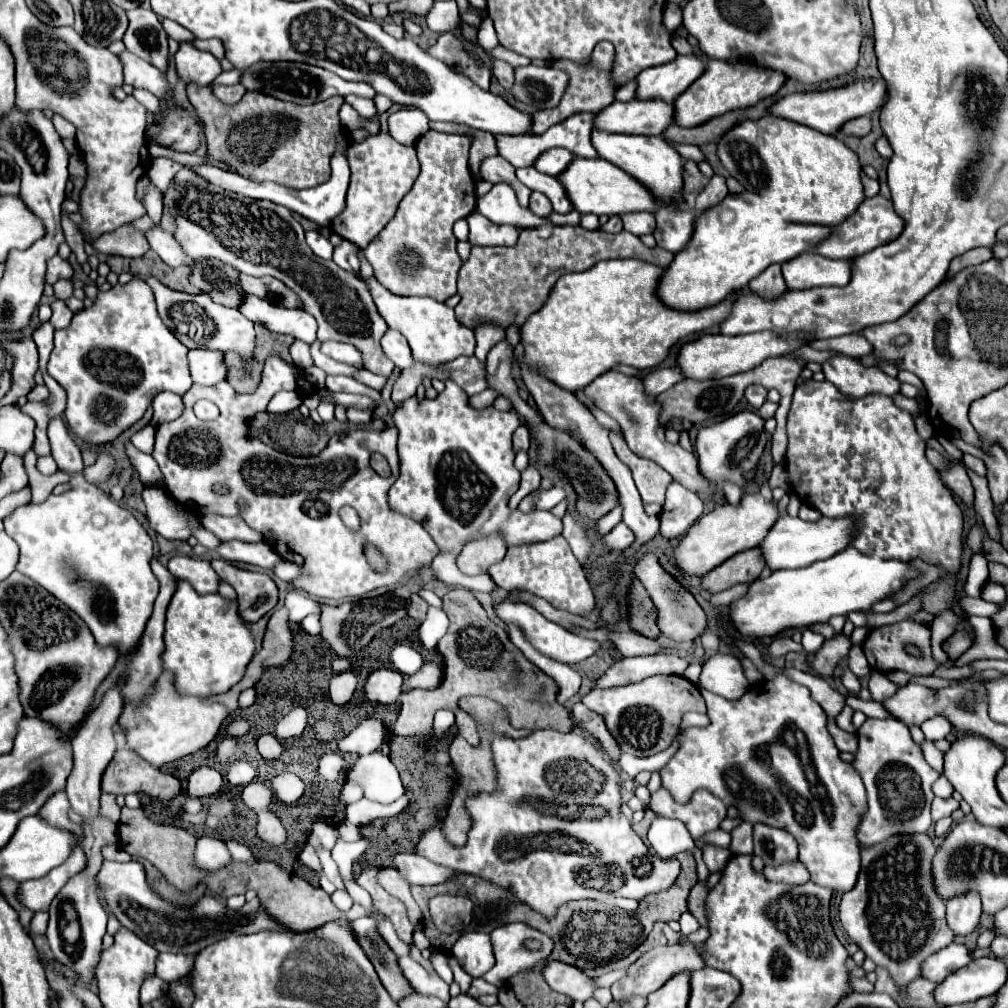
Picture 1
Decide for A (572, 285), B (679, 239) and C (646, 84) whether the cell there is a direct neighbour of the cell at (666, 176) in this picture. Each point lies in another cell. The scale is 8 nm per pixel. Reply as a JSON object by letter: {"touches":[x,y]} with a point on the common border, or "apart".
{"A":"apart","B":{"touches":[672,207]},"C":"apart"}

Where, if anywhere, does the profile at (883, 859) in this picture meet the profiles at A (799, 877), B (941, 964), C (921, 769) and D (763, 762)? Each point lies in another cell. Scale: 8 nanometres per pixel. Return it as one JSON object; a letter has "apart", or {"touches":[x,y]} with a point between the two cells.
{"A":"apart","B":{"touches":[932,953]},"C":{"touches":[890,836]},"D":{"touches":[858,872]}}

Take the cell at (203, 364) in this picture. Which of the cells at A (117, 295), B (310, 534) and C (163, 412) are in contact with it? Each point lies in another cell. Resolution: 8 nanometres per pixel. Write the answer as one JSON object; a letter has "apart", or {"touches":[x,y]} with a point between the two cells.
{"A":{"touches":[188,367]},"B":{"touches":[209,385]},"C":"apart"}

